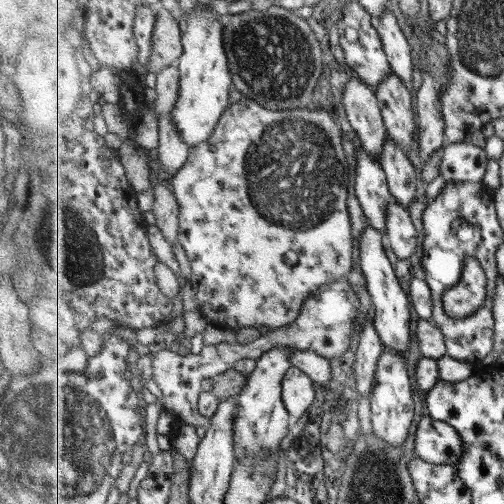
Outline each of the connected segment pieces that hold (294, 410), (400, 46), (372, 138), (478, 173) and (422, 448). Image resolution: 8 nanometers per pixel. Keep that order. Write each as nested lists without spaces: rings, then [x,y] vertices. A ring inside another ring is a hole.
[[[293,365],[283,382],[283,401],[291,416],[301,418],[315,400],[314,380],[307,372]]]
[[[391,8],[387,9],[375,23],[375,28],[384,44],[384,49],[392,66],[392,72],[400,76],[411,88],[413,80],[413,52],[405,38],[405,34],[399,30],[397,18]]]
[[[355,73],[346,82],[342,102],[346,116],[363,148],[374,157],[380,158],[388,132],[376,91]]]
[[[466,142],[448,143],[443,148],[440,175],[448,182],[479,182],[485,176],[485,169],[489,158],[485,156],[485,150],[475,144]]]
[[[424,416],[415,440],[417,456],[431,464],[458,465],[462,460],[463,436],[449,422]]]

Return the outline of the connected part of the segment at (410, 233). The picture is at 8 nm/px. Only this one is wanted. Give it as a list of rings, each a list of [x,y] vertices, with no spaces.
[[[395,200],[387,209],[385,240],[399,259],[411,258],[417,250],[415,224],[405,207]]]

